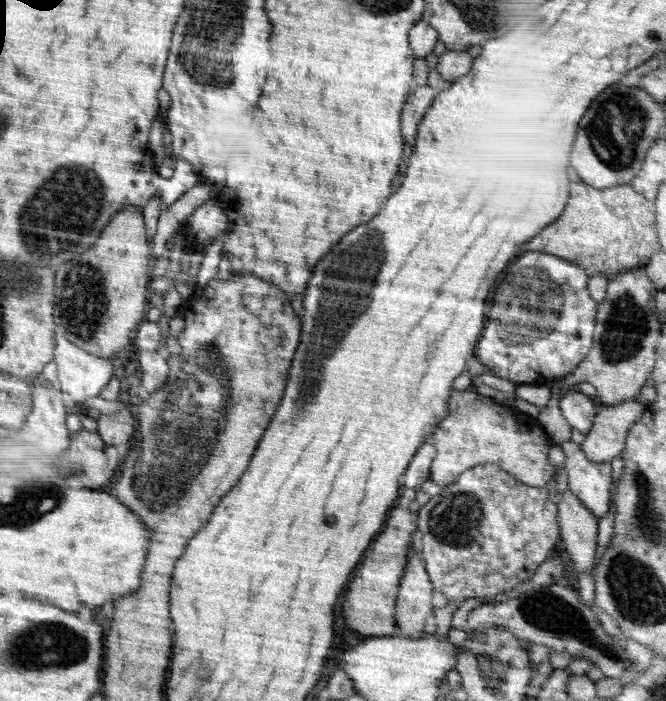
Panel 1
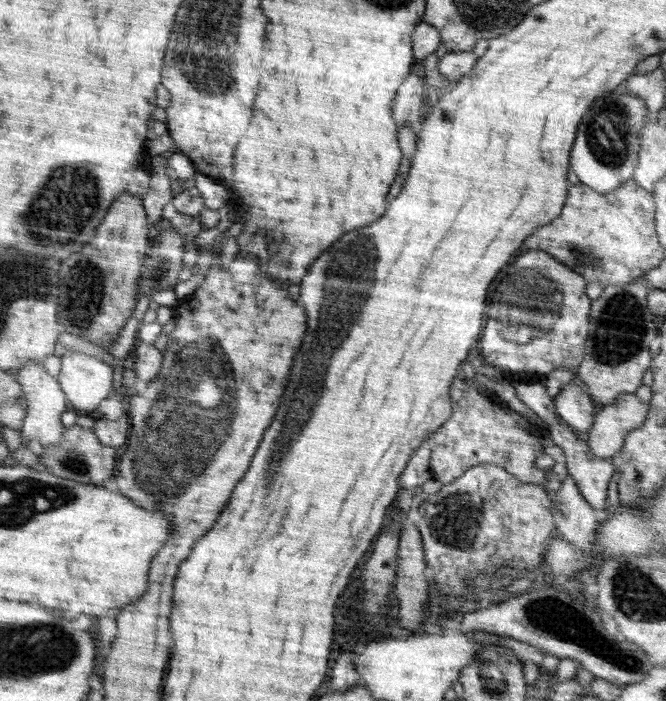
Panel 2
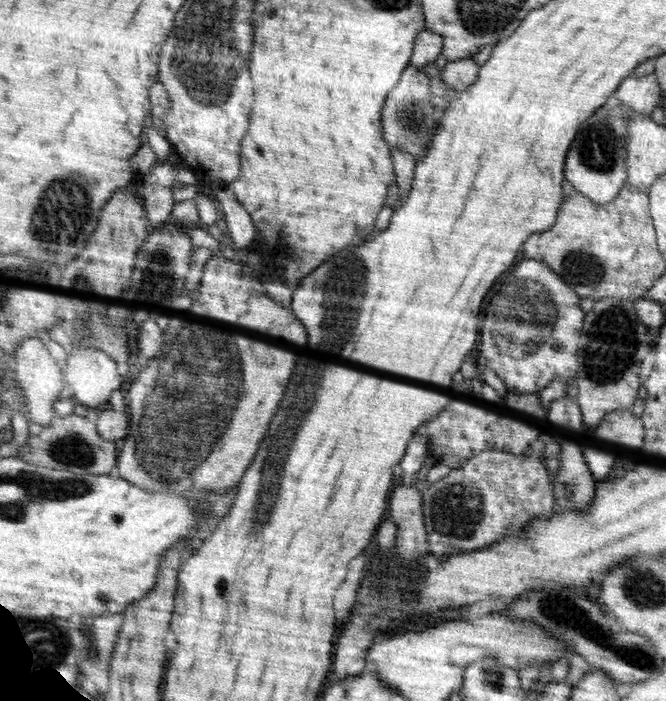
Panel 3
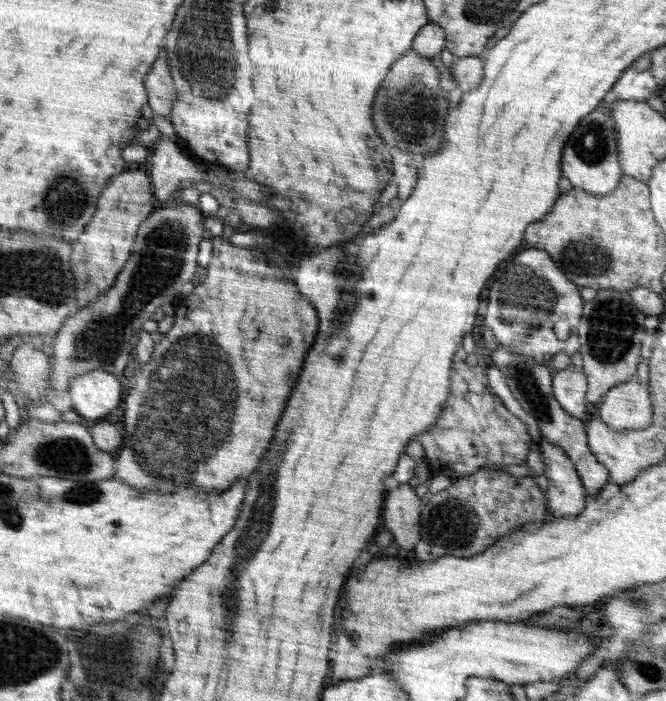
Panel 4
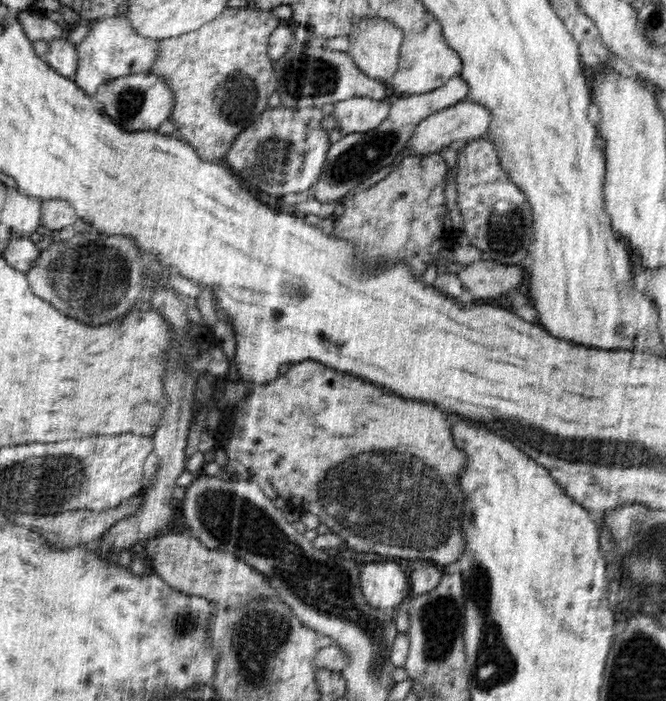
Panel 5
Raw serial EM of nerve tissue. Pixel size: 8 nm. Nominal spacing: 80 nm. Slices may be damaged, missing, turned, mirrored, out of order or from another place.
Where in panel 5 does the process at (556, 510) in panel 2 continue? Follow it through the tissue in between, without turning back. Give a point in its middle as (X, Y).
(466, 121)

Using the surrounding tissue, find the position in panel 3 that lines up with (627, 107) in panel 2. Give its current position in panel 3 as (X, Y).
(626, 113)

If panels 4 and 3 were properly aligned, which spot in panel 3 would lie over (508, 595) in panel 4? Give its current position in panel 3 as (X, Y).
(511, 585)

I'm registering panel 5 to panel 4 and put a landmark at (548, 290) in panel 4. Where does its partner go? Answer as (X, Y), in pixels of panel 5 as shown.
(270, 136)

